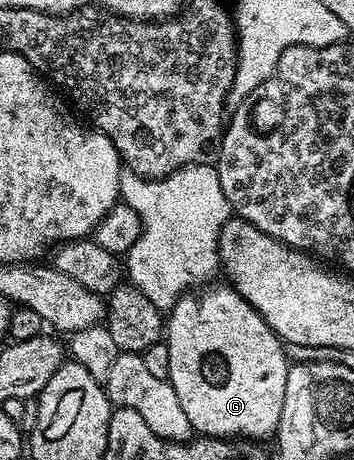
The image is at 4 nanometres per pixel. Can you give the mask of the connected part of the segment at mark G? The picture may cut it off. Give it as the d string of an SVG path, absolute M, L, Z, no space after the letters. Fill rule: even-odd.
M231 284L224 286L209 285L199 292L189 292L176 301L172 307L168 318L168 330L166 326L166 341L168 351L170 352L170 372L168 381L171 382L174 392L178 392L178 400L182 403L182 409L185 410L186 416L190 419L193 431L197 435L207 436L210 438L242 438L245 440L264 440L264 437L275 435L276 425L280 423L282 416L282 404L286 396L286 376L290 359L286 353L285 343L272 331L259 312L236 291Z

